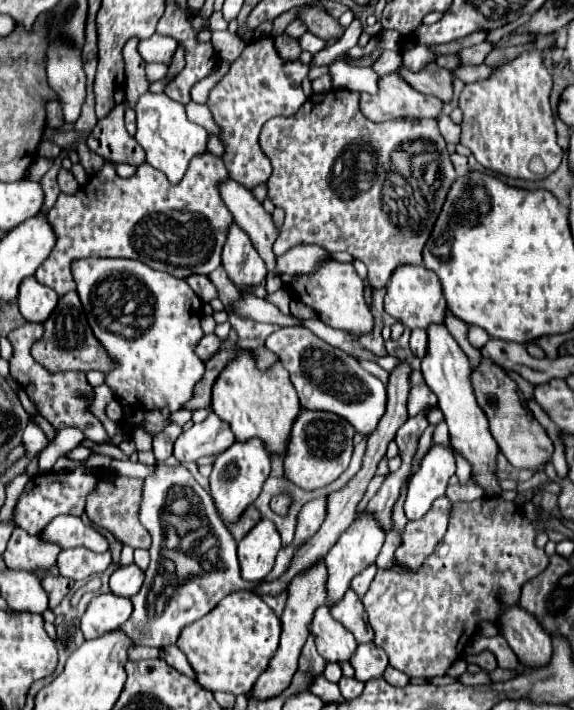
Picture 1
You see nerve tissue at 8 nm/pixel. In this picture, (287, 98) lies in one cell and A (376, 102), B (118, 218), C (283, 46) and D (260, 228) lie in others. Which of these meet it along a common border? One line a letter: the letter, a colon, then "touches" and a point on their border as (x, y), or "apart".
A: apart
B: touches (226, 167)
C: touches (278, 53)
D: touches (240, 184)

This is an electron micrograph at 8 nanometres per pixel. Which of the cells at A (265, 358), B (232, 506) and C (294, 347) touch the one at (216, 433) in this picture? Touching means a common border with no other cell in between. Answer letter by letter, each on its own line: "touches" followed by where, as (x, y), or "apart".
A: apart
B: touches (225, 449)
C: apart

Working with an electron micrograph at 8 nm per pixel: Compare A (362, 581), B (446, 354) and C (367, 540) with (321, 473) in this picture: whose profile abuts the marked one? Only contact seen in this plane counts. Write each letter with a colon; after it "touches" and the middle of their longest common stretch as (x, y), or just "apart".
A: apart
B: apart
C: apart

